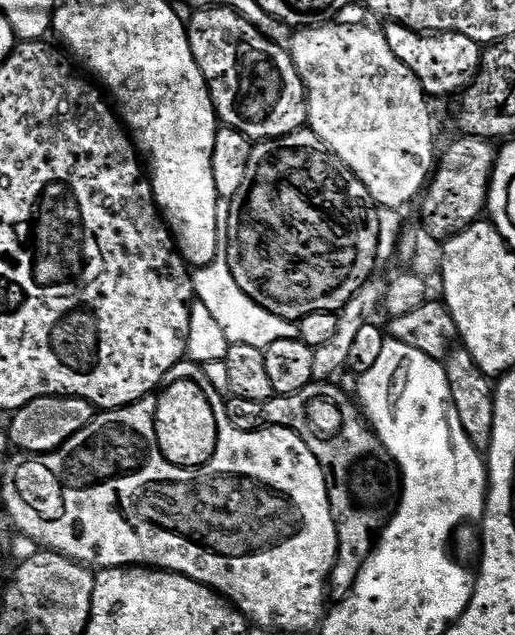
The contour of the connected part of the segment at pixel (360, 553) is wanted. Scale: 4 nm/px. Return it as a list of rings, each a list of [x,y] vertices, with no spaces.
[[[314,380],[307,388],[294,394],[278,394],[271,400],[243,400],[230,397],[225,404],[227,420],[231,420],[235,428],[243,432],[255,432],[266,430],[269,426],[282,426],[298,434],[321,463],[337,462],[333,470],[331,466],[331,473],[328,475],[329,503],[333,509],[333,524],[337,527],[337,559],[333,565],[331,594],[337,600],[348,596],[363,564],[367,564],[367,560],[373,555],[373,548],[380,539],[381,531],[397,511],[397,503],[403,489],[401,472],[396,462],[379,441],[372,426],[363,417],[360,405],[350,395],[349,398],[337,387],[337,384]]]

